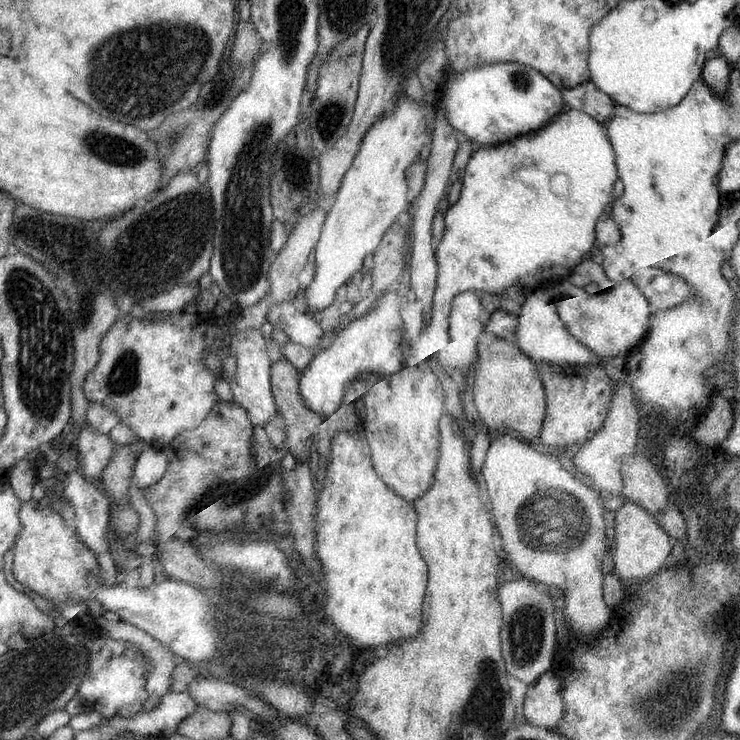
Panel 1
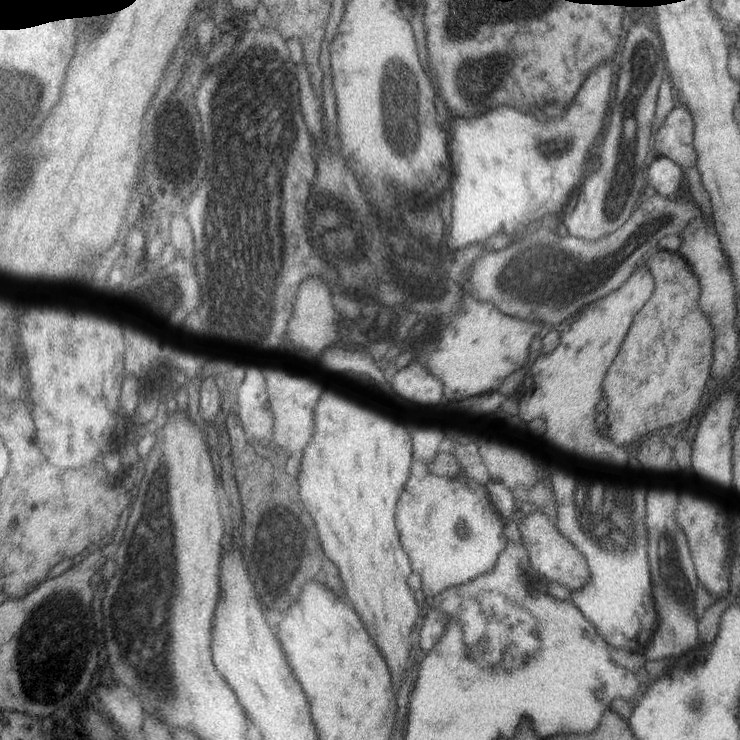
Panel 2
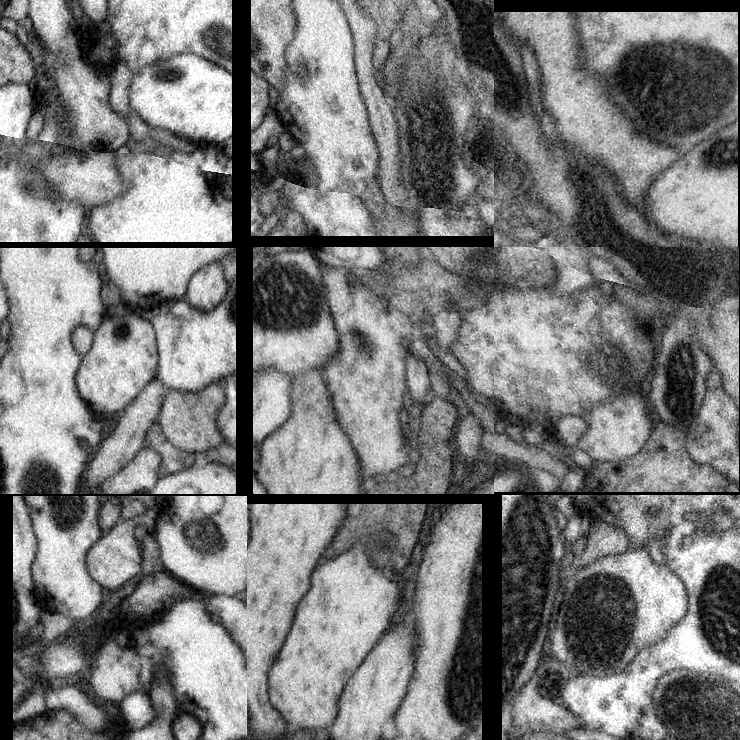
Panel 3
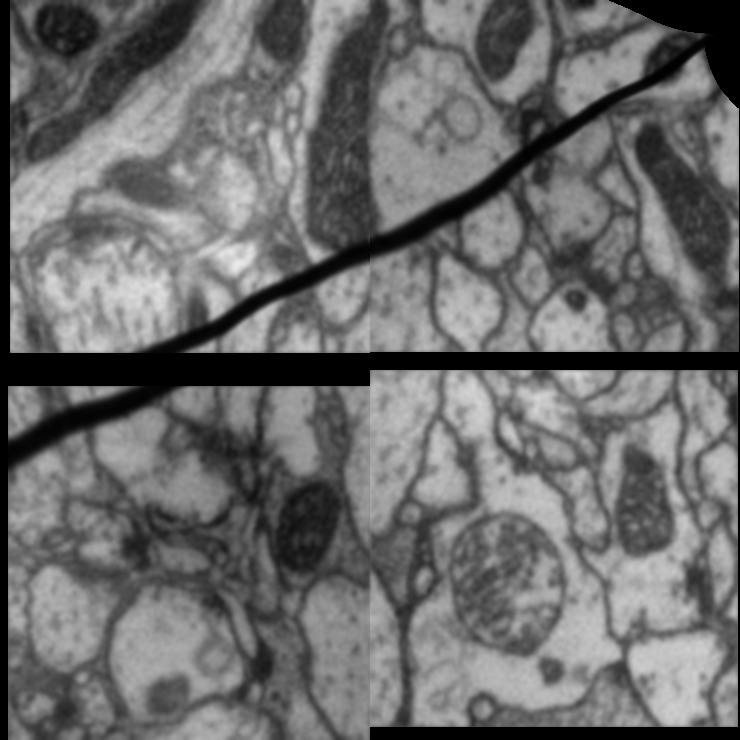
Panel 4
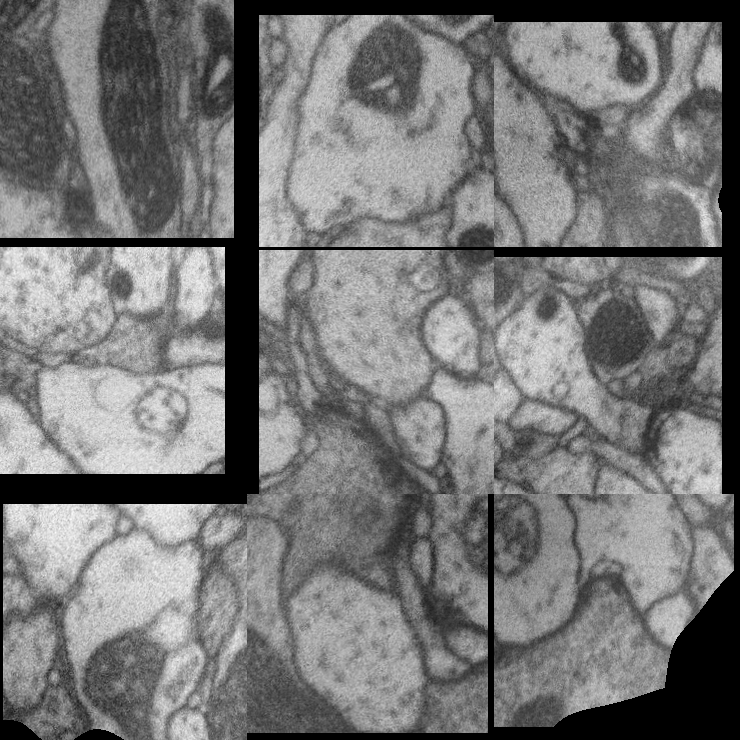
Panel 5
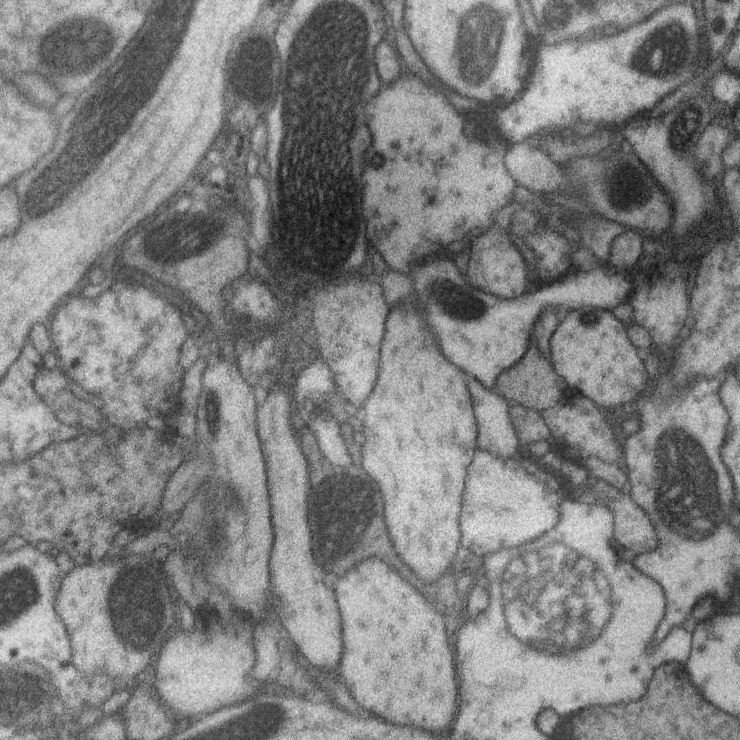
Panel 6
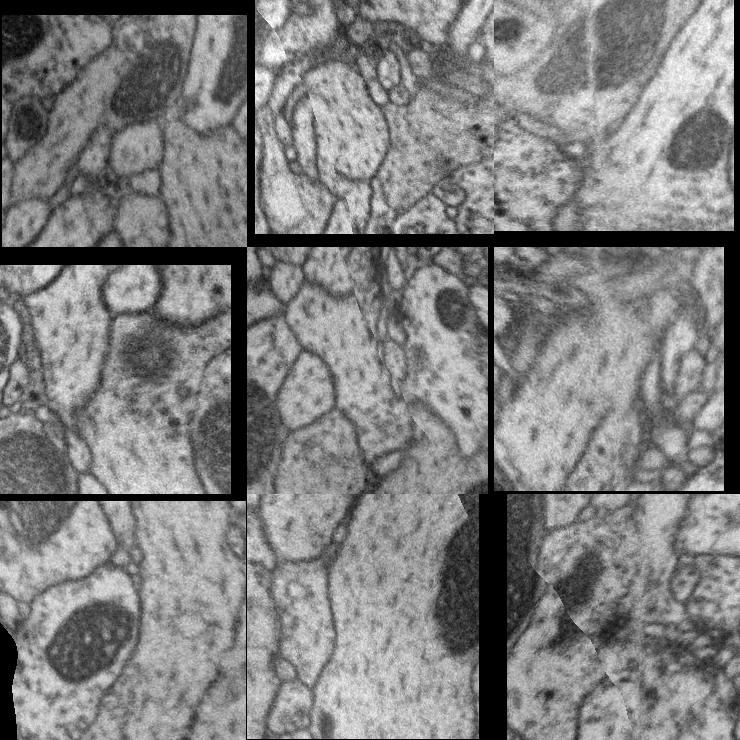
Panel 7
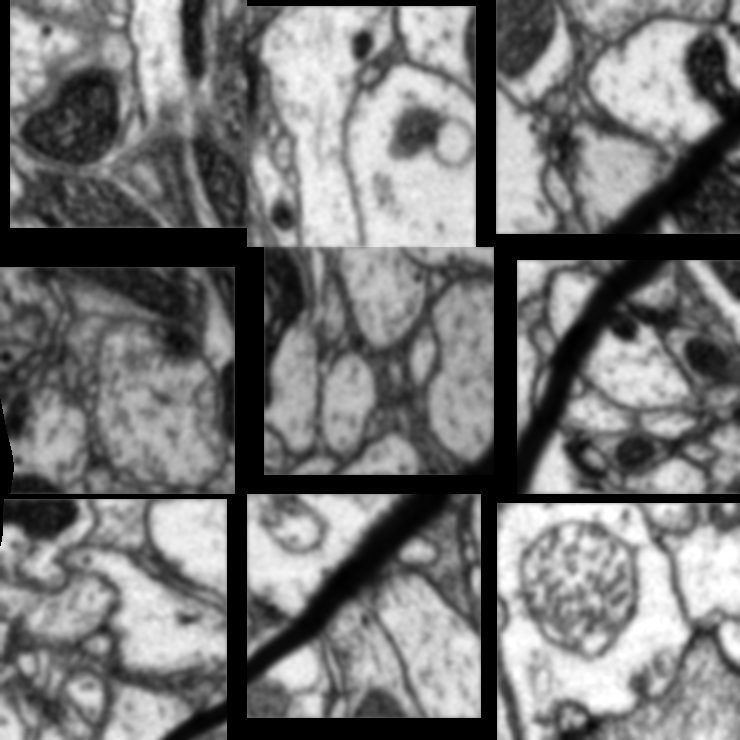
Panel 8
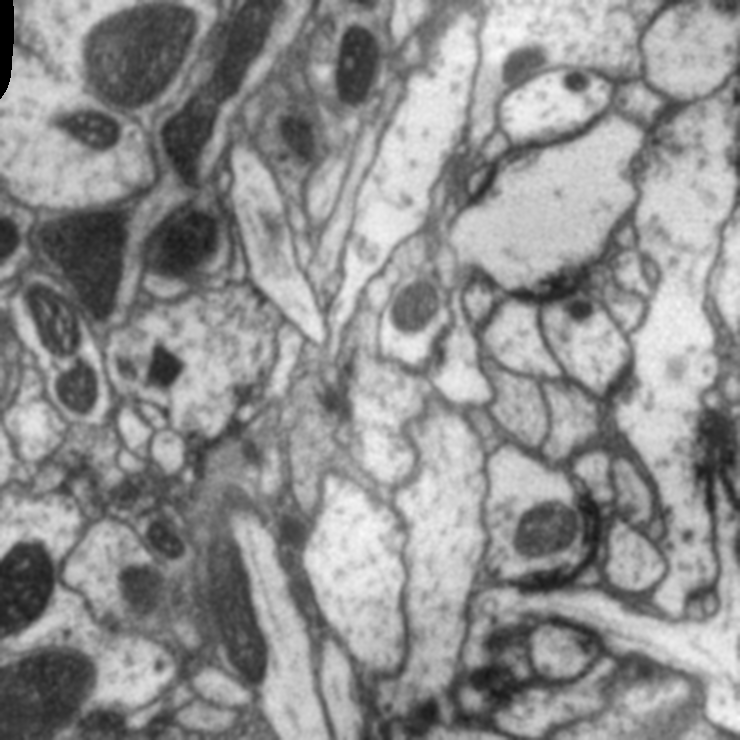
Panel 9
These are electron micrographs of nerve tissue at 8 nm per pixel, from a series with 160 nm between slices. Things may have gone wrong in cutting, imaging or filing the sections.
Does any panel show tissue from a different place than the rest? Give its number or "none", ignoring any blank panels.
7

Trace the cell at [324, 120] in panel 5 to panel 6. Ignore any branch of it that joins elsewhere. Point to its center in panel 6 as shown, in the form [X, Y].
[434, 174]

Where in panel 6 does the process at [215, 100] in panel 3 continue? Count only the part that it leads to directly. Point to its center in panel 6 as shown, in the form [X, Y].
[605, 81]

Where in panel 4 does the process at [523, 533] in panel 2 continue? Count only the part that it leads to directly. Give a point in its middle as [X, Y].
[589, 522]

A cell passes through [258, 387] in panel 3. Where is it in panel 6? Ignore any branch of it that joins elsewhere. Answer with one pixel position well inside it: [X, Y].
[496, 435]

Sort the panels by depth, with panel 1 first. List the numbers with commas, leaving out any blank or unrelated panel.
1, 9, 3, 2, 6, 4, 8, 5

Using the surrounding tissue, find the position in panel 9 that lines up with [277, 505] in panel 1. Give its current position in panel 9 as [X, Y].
[260, 516]

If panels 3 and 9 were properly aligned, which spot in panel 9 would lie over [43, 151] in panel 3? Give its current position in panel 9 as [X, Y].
[684, 153]

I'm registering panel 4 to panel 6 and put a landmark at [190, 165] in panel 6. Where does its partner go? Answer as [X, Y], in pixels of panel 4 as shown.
[209, 130]

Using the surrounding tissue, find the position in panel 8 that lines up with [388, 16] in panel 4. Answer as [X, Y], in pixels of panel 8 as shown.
[365, 59]

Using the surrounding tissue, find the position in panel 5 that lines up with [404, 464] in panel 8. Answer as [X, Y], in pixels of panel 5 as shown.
[278, 377]

